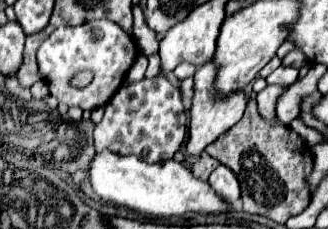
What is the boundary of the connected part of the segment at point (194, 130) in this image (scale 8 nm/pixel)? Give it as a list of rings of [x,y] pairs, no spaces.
[[[209,62],[199,66],[195,72],[195,86],[193,86],[193,104],[189,110],[189,140],[185,144],[185,150],[189,156],[199,156],[213,140],[217,140],[223,132],[227,132],[233,124],[237,124],[245,112],[245,104],[247,98],[243,96],[243,92],[235,92],[227,98],[219,98],[219,94],[215,94],[213,90],[213,80],[215,80],[215,66],[211,66]]]

